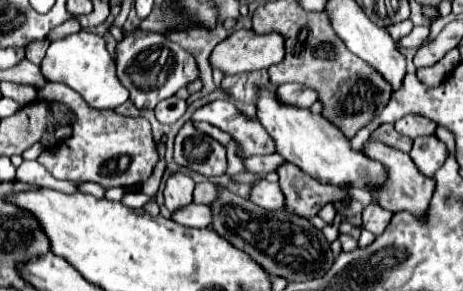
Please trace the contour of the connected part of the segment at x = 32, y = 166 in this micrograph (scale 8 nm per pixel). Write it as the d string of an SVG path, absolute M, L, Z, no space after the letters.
M24 161L16 169L16 181L38 185L38 187L48 187L48 189L58 189L58 191L64 191L64 193L78 193L74 183L54 179L38 161Z

